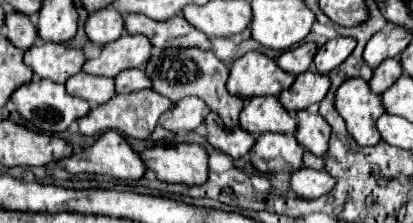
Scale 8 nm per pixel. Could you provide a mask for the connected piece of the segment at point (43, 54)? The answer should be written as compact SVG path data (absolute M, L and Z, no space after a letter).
M56 42L34 44L24 52L24 64L28 64L36 76L60 84L64 84L68 76L80 72L84 60L82 50Z

